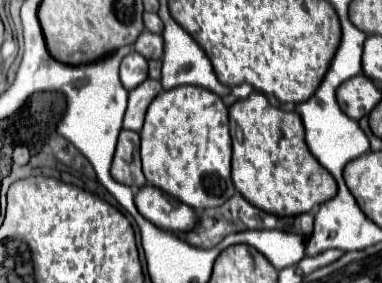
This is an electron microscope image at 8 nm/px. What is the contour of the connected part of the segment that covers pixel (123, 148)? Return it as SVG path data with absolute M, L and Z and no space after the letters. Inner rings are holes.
M123 129L119 135L117 151L111 165L111 175L115 181L129 185L133 191L141 189L147 181L141 171L141 159L139 159L139 133Z

